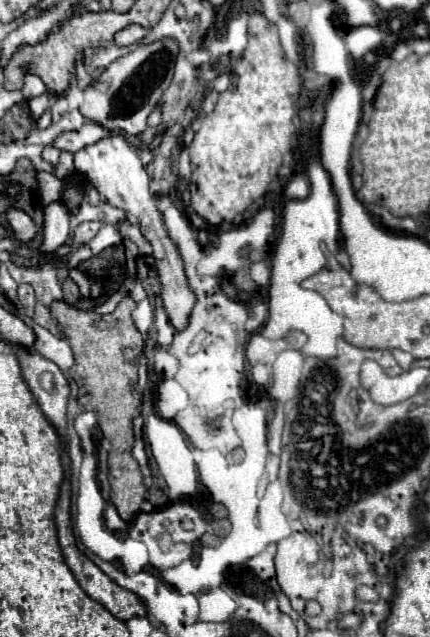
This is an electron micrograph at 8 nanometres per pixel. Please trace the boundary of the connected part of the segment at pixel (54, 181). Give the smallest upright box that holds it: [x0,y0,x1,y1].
[37,172,63,206]

